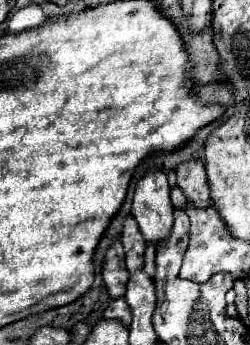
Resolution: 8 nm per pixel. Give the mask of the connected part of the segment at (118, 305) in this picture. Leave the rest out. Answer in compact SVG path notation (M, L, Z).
M112 299L108 309L104 311L104 319L118 319L122 321L126 327L130 327L130 321L132 321L132 313L130 313L130 307L126 303L126 299Z

